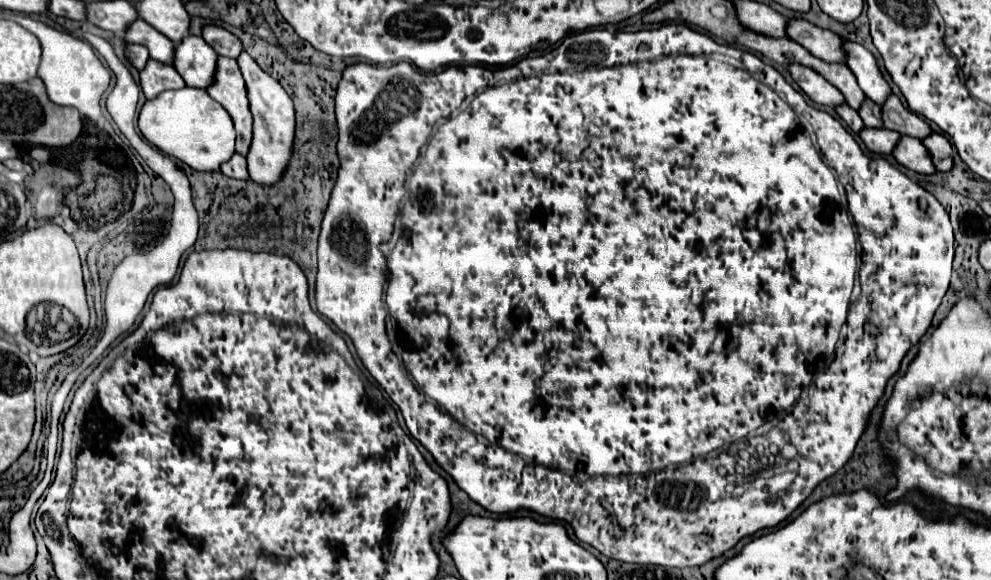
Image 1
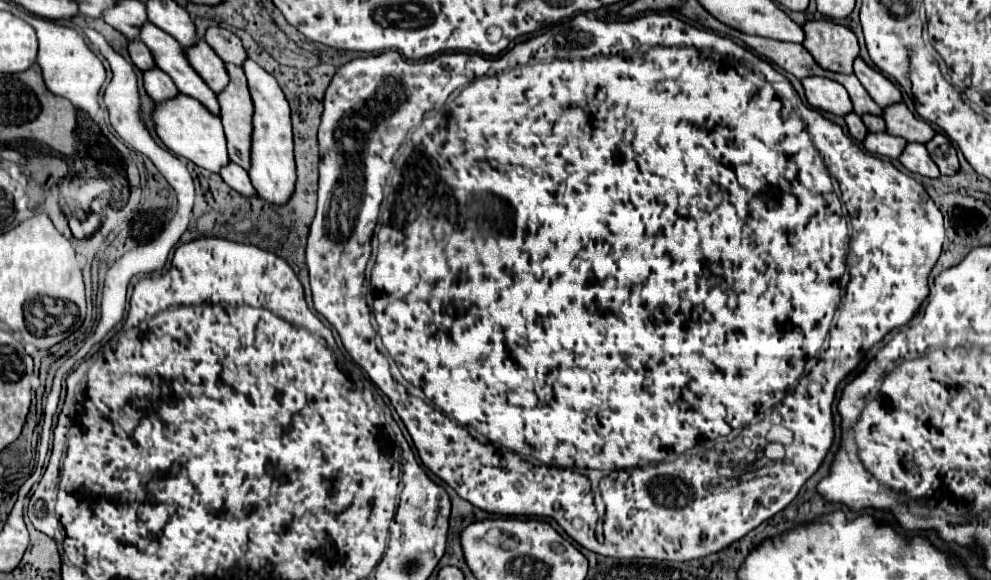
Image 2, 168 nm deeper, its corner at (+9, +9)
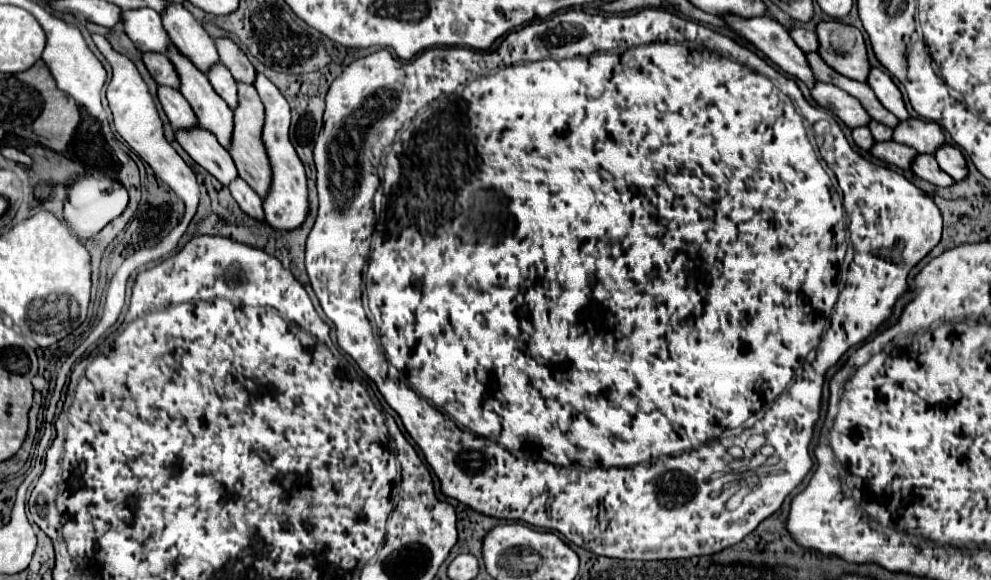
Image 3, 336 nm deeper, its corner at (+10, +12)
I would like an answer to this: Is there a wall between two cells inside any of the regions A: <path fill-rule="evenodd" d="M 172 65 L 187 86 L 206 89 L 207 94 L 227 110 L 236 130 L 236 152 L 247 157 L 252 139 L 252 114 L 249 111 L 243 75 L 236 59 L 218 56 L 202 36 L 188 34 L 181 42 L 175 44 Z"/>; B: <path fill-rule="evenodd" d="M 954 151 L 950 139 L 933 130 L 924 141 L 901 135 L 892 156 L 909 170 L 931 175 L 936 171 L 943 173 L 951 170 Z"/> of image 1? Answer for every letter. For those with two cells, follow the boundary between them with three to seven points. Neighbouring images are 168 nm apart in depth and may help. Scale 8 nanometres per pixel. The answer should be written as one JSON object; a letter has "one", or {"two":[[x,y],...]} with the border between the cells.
{"A":{"two":[[218,56],[215,61],[212,80],[206,86],[206,89]]},"B":{"two":[[923,141],[922,144],[930,155],[936,170]]}}

